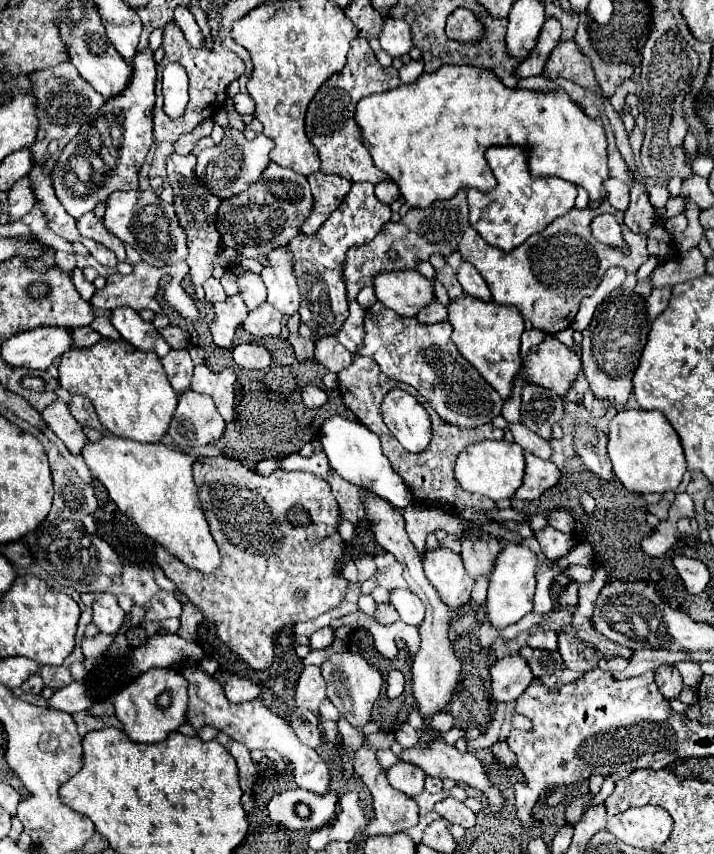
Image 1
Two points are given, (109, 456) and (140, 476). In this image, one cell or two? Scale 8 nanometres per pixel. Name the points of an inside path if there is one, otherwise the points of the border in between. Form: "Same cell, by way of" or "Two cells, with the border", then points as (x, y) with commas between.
Same cell, by way of (124, 464)

